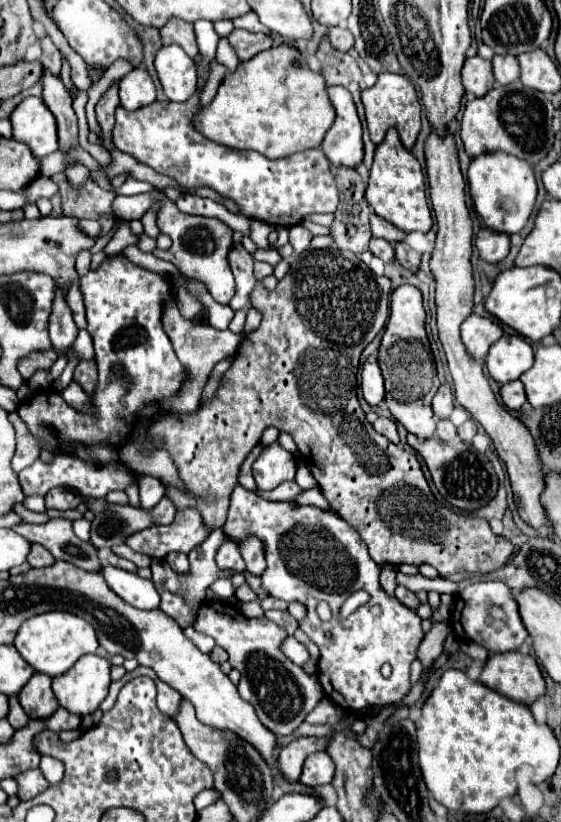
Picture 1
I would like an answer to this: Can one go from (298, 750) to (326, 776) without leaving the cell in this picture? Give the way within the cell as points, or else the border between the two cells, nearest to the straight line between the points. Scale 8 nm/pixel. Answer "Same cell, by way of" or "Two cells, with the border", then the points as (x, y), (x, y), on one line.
Two cells, with the border (299, 781), (306, 758), (310, 754), (313, 754), (314, 752), (325, 751)

